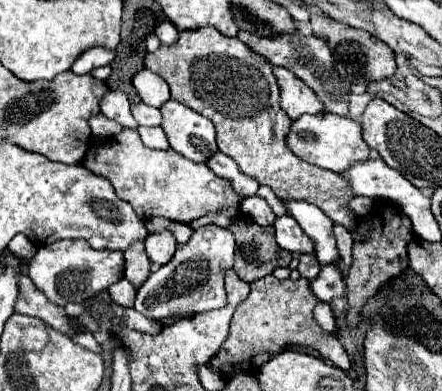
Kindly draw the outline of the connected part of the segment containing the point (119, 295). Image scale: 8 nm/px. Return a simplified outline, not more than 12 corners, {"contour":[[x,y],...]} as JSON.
{"contour":[[127,279],[109,287],[115,303],[130,308],[137,289]]}

